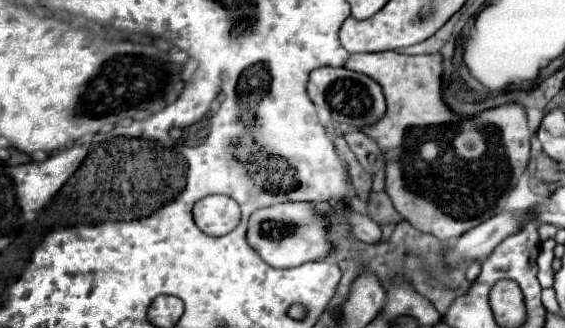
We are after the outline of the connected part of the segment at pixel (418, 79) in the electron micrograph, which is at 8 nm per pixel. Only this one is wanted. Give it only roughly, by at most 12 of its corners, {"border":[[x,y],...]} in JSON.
{"border":[[352,54],[388,102],[402,220],[450,242],[506,210],[532,130],[444,102],[442,54]]}

